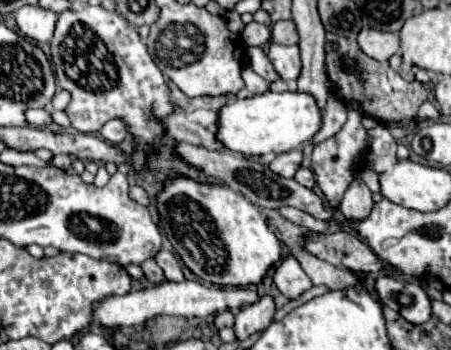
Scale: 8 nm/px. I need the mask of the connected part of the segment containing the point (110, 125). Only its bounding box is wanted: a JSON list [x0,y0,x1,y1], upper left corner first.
[100,118,126,144]

